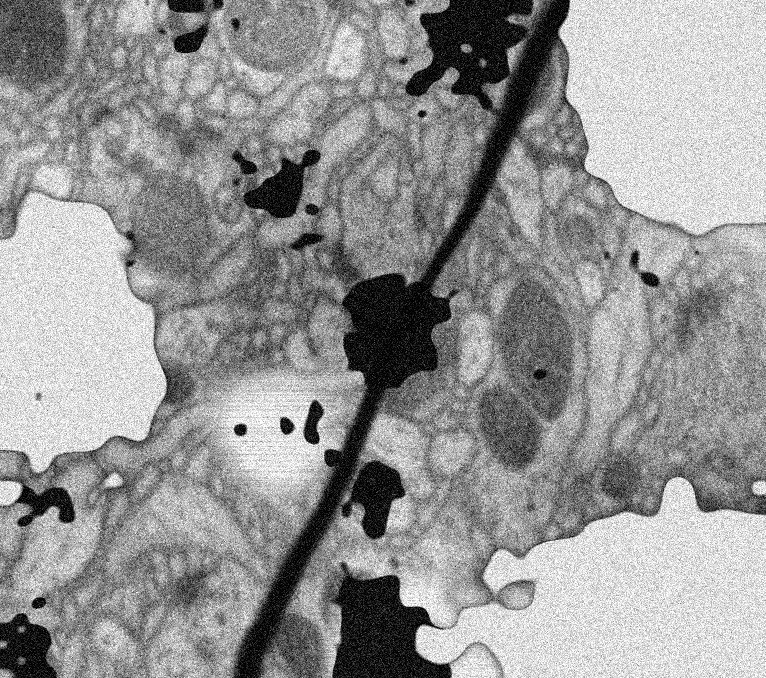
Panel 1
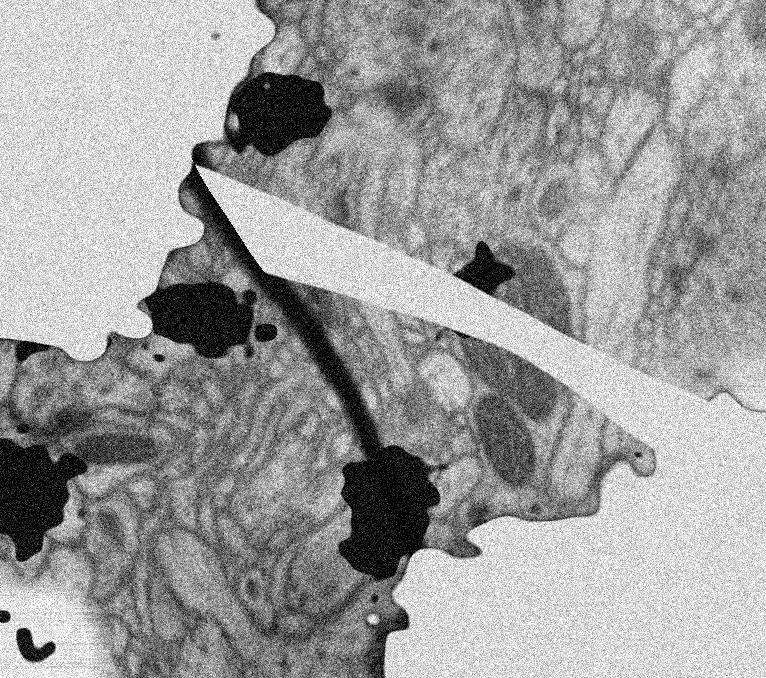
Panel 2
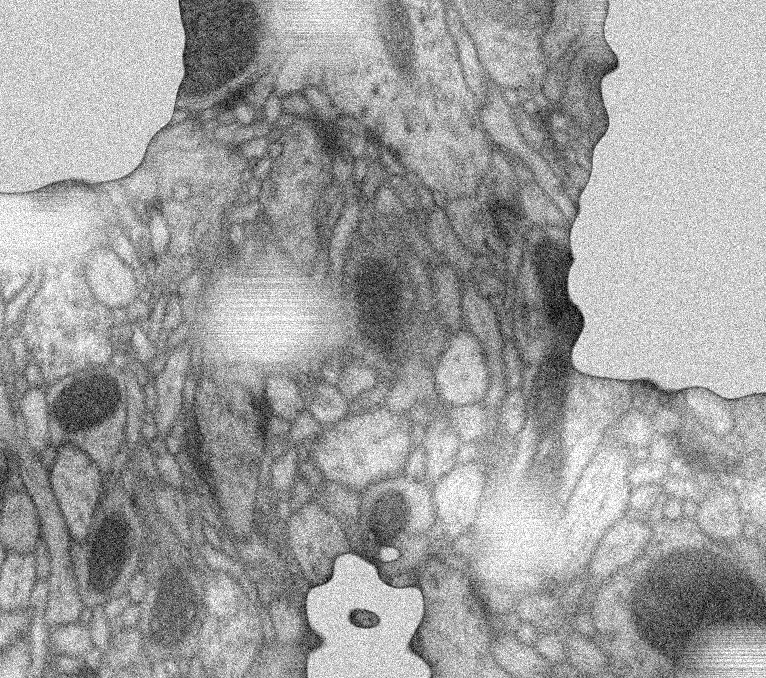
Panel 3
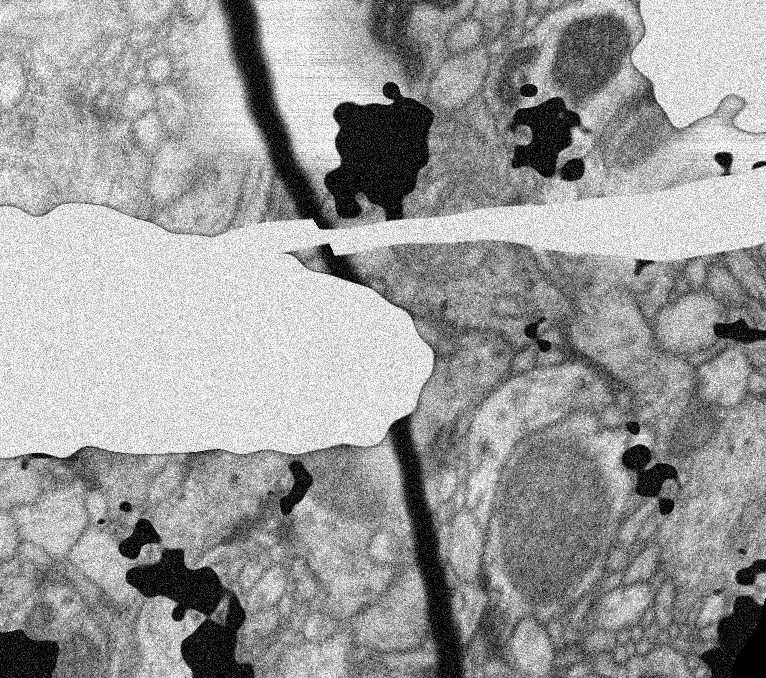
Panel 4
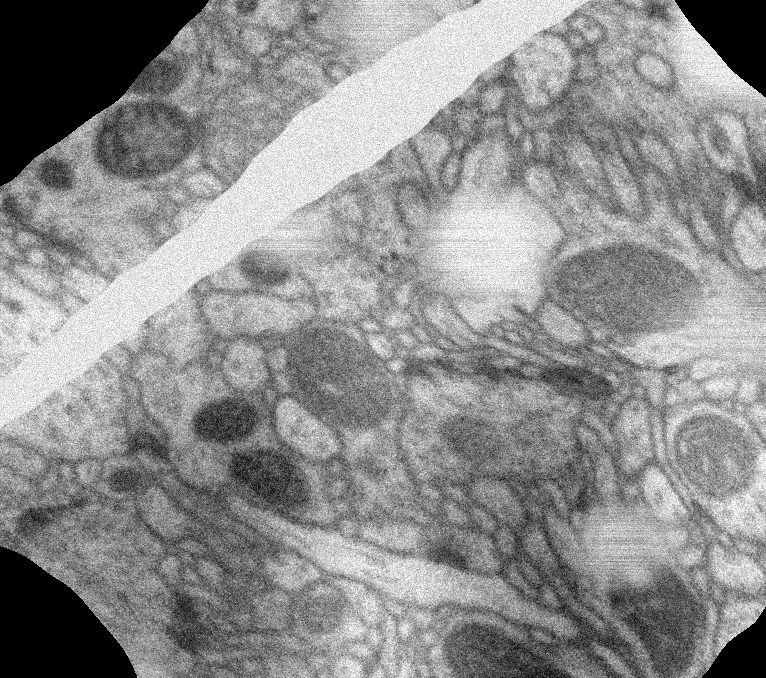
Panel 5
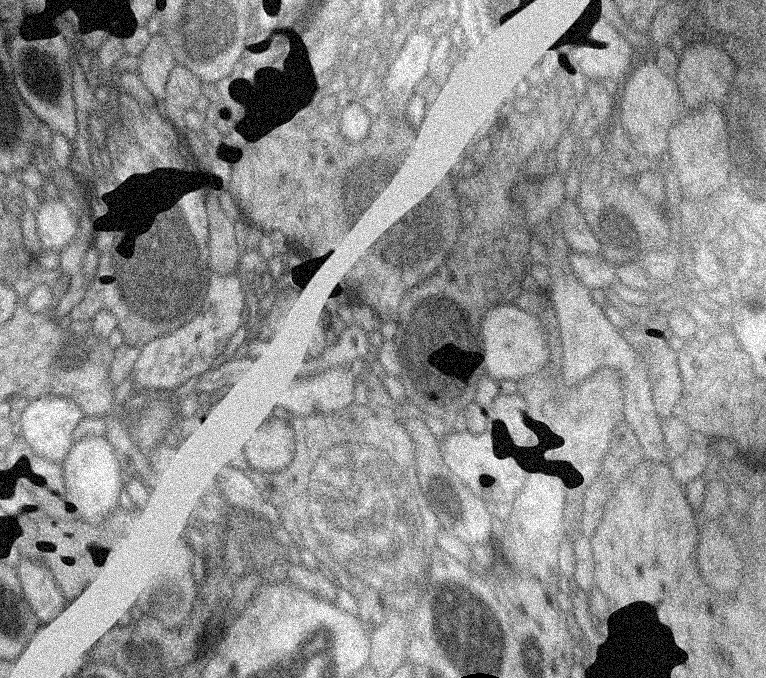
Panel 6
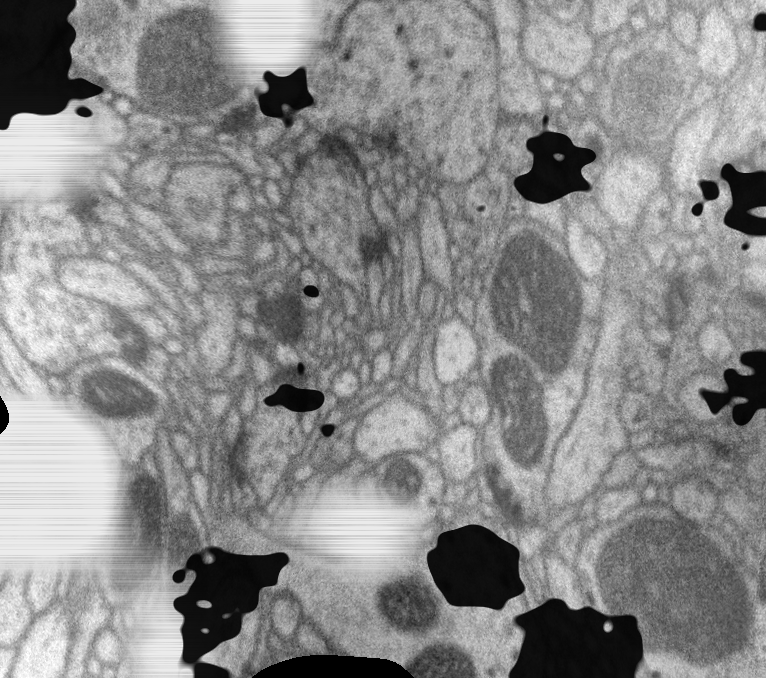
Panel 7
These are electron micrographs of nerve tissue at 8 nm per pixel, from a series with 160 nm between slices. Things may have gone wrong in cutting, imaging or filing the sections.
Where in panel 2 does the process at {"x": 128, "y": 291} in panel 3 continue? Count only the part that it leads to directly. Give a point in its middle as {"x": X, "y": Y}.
{"x": 167, "y": 345}

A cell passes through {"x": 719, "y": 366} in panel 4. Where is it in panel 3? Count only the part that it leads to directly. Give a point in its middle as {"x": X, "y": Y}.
{"x": 77, "y": 484}

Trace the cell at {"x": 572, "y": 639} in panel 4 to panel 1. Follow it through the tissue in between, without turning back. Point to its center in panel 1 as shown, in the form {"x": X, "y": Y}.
{"x": 50, "y": 184}

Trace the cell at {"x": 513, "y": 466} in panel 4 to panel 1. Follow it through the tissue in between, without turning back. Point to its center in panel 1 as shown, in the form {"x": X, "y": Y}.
{"x": 163, "y": 178}

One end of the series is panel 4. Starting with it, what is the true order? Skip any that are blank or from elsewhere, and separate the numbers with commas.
4, 6, 5, 1, 2, 7, 3

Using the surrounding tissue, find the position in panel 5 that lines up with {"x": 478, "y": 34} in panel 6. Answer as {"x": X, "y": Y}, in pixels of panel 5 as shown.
{"x": 485, "y": 625}

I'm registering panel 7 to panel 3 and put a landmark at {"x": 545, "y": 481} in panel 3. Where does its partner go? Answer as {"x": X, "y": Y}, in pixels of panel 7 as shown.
{"x": 527, "y": 451}

